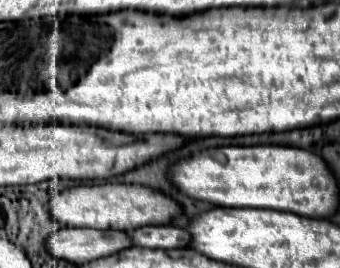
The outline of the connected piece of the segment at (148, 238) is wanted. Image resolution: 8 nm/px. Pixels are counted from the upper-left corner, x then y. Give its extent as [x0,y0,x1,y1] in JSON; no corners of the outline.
[126,226,188,250]

